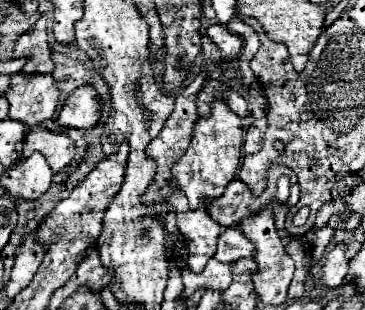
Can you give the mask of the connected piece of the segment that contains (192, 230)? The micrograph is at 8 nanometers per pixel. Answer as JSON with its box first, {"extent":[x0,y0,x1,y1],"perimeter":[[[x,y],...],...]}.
{"extent":[166,191,222,273],"perimeter":[[[176,191],[172,197],[168,197],[166,205],[176,209],[178,229],[182,235],[186,235],[190,239],[188,267],[194,273],[204,271],[208,259],[216,251],[216,243],[218,243],[218,235],[220,235],[222,227],[208,215],[208,207],[204,203],[196,211],[192,211],[180,191]]]}

